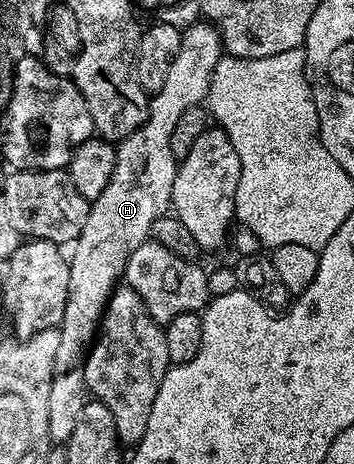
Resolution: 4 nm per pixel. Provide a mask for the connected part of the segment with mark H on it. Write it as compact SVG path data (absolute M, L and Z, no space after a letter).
M200 20L182 31L181 48L169 68L169 76L165 76L165 84L155 94L150 95L145 124L137 132L118 143L115 152L115 167L109 184L101 192L99 198L91 202L91 211L85 220L85 228L81 228L78 238L73 243L75 251L69 254L71 275L69 276L69 292L65 304L63 323L57 328L61 332L61 348L57 348L53 384L49 388L49 432L55 444L66 444L73 436L73 428L77 428L77 416L81 416L81 408L89 401L89 391L83 379L83 363L87 361L87 352L103 318L103 310L111 299L111 292L120 285L124 277L129 256L137 252L141 243L151 238L153 220L168 213L173 192L173 180L177 169L177 159L171 147L173 127L185 112L185 108L203 106L207 101L209 84L213 80L213 72L220 58L224 57L223 37L218 29L206 20Z

